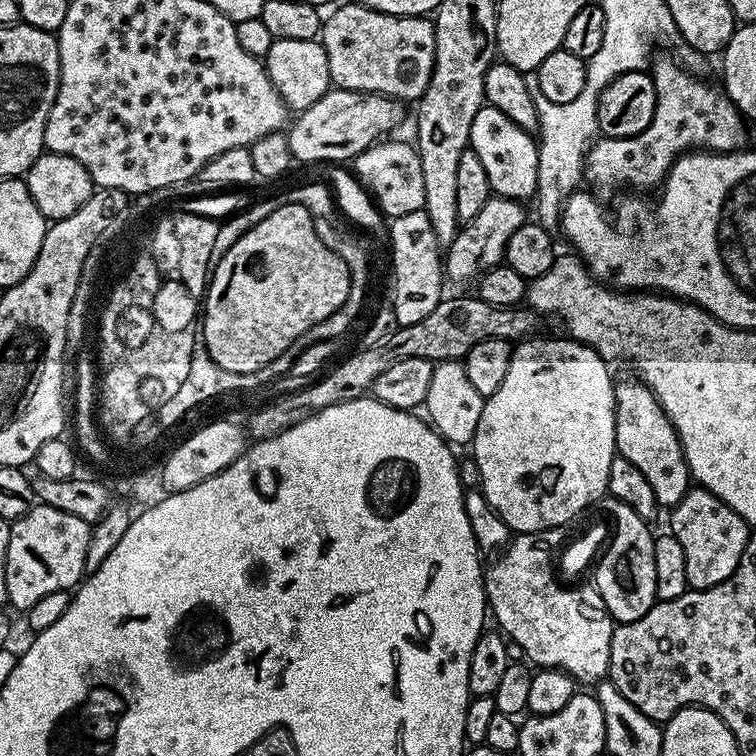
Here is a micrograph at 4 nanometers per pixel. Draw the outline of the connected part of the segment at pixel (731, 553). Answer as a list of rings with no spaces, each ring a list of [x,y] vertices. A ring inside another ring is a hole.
[[[699,486],[689,487],[687,494],[678,503],[671,505],[670,512],[672,512],[670,534],[678,538],[678,542],[682,542],[682,551],[686,553],[686,578],[689,589],[709,588],[718,586],[718,582],[726,582],[726,578],[730,578],[730,574],[736,572],[746,550],[746,542],[750,535],[749,524],[737,512],[730,510],[730,506],[722,502],[722,498],[710,494],[710,490]]]

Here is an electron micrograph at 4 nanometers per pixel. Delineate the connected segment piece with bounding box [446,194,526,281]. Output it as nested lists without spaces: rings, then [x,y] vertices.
[[[495,194],[489,196],[486,206],[482,206],[482,210],[478,210],[478,214],[474,214],[474,218],[467,220],[457,231],[451,244],[447,245],[447,279],[449,281],[472,279],[475,281],[485,272],[497,267],[504,259],[504,247],[506,242],[510,242],[510,234],[514,234],[514,230],[518,230],[518,226],[522,226],[526,222],[524,207],[525,205],[519,200],[511,200]]]

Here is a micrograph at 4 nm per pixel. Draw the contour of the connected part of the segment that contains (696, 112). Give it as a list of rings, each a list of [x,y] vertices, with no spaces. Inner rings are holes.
[[[658,56],[650,64],[650,75],[656,91],[654,118],[650,118],[650,126],[646,126],[642,134],[617,140],[604,136],[587,145],[582,176],[588,179],[587,187],[597,197],[612,196],[616,188],[623,184],[629,184],[632,188],[663,185],[672,163],[686,152],[739,152],[749,147],[749,125],[732,99],[717,85],[716,89],[714,85],[699,80],[694,73],[687,72],[674,57]]]

